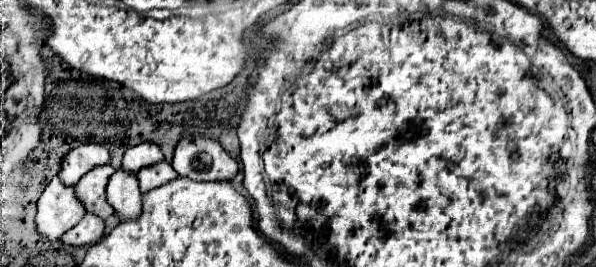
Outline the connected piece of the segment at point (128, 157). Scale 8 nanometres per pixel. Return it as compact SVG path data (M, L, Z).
M140 143L134 149L128 149L122 159L122 171L128 175L136 175L142 167L150 167L164 161L164 155L154 143Z

